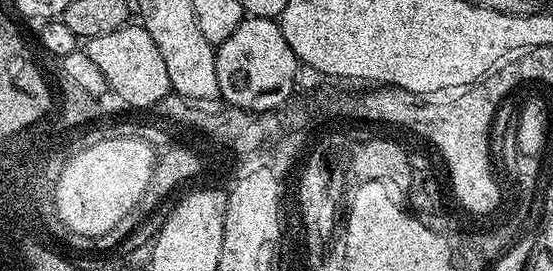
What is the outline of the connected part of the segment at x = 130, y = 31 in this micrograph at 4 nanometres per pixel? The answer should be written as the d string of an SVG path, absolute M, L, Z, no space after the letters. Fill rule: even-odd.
M127 24L116 28L116 32L92 36L85 39L84 48L100 68L100 72L104 72L109 93L114 93L120 101L127 102L138 110L149 111L158 101L164 100L166 94L171 93L168 72L160 57L160 48L156 48L156 40L148 36L141 24Z

